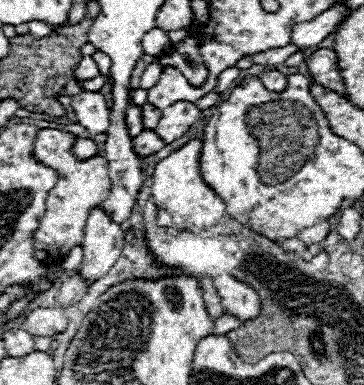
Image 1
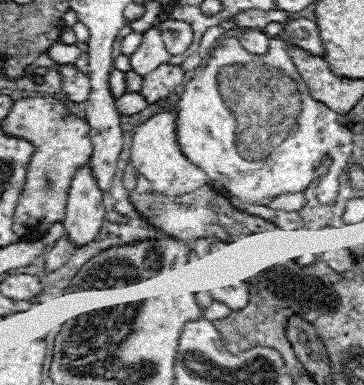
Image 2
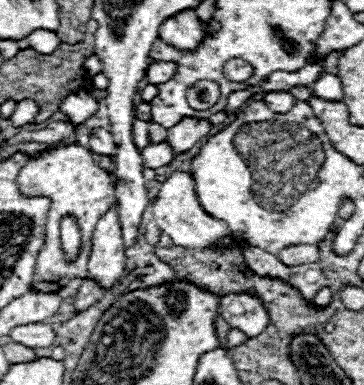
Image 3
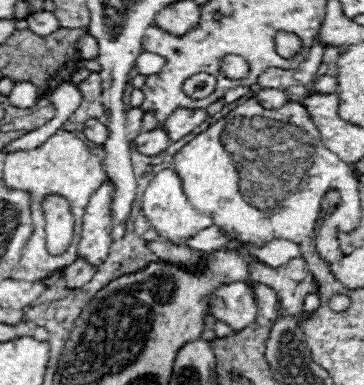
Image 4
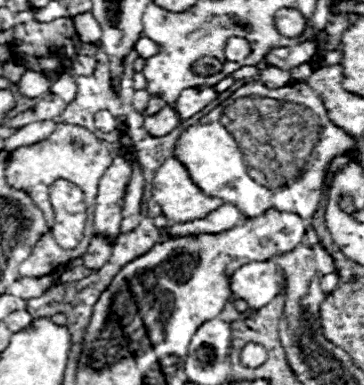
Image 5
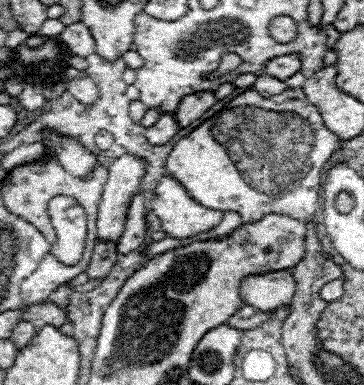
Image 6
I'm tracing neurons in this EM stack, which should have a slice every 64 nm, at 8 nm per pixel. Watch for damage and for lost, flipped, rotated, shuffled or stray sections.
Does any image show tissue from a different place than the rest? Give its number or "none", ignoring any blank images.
none

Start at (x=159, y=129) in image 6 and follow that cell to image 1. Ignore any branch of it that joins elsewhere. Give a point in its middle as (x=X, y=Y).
(x=148, y=143)

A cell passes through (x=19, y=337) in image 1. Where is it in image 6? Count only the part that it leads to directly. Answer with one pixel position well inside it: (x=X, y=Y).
(x=21, y=336)

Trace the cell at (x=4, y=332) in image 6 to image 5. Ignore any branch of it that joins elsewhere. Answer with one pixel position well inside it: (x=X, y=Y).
(x=1, y=306)

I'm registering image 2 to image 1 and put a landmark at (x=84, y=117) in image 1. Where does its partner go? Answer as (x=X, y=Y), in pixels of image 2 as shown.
(x=65, y=86)

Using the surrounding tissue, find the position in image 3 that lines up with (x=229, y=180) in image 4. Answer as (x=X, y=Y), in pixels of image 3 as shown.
(x=239, y=184)

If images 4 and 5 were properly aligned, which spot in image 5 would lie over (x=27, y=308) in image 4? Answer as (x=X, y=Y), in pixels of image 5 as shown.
(x=42, y=300)

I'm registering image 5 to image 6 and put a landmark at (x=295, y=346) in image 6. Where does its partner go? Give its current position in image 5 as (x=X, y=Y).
(x=289, y=338)

